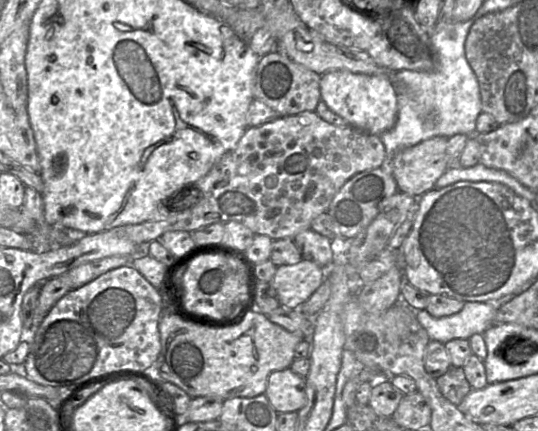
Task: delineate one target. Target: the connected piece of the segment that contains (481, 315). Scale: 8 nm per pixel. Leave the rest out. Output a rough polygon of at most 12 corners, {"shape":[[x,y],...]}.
{"shape":[[465,302],[458,313],[439,318],[416,315],[429,338],[445,344],[468,340],[494,323],[492,304]]}

